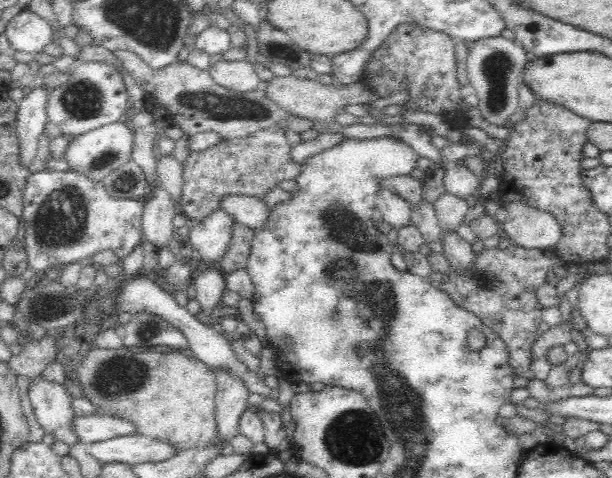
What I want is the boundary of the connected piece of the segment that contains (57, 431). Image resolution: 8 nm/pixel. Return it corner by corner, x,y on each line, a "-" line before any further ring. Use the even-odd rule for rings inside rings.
46,379
29,382
29,399
36,419
46,435
52,435
54,442
76,447
84,443
77,429
74,397
65,388

